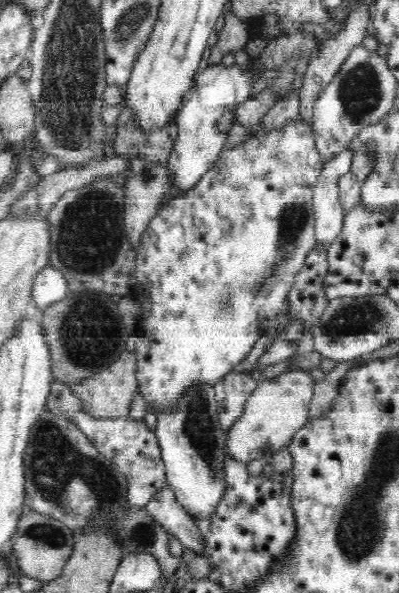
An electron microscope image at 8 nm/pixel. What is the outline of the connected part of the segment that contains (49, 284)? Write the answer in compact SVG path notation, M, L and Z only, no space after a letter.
M49 265L43 267L32 285L33 306L38 311L47 309L49 305L61 301L69 294L67 280L59 269Z

